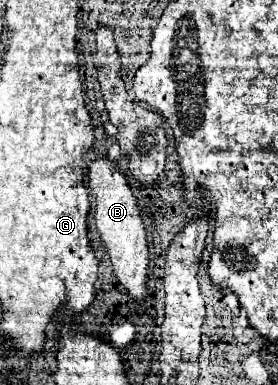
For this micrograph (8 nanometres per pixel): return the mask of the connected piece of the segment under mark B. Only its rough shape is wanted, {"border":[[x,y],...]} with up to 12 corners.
{"border":[[88,164],[96,226],[114,274],[146,296],[148,244],[128,178]]}

